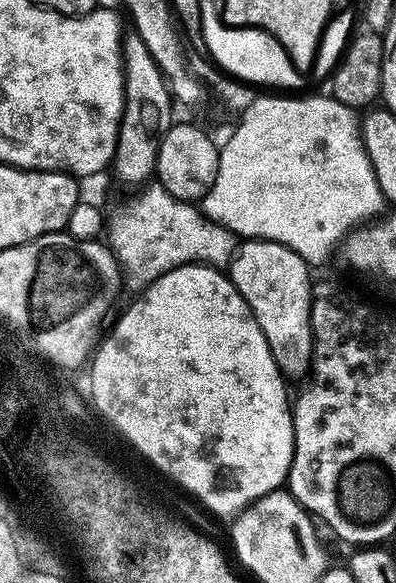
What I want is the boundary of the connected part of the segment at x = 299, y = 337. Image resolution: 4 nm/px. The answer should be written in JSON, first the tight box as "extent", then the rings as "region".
{"extent":[229,239,312,379],"region":[[[247,239],[236,248],[229,266],[229,276],[237,287],[237,291],[249,303],[261,331],[265,331],[265,339],[269,343],[269,351],[273,351],[273,359],[284,378],[292,379],[310,368],[311,363],[311,286],[312,270],[306,261],[301,259],[289,247],[276,241]]]}

